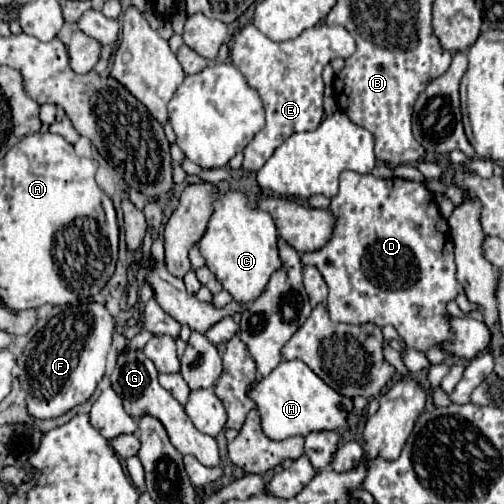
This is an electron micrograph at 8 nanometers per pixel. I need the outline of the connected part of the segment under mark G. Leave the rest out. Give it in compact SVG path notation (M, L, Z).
M122 348L116 358L114 370L108 378L110 378L114 392L118 392L118 396L122 398L122 402L132 418L142 416L142 412L150 412L152 416L158 416L158 420L162 420L162 424L170 436L170 442L174 444L174 448L178 448L178 452L196 456L198 462L202 462L204 466L218 466L220 464L220 452L218 452L216 440L212 436L200 432L192 424L192 420L186 416L184 406L178 400L174 400L174 396L170 396L170 392L166 392L158 384L158 372L156 372L154 364L140 350L128 352L126 348Z

